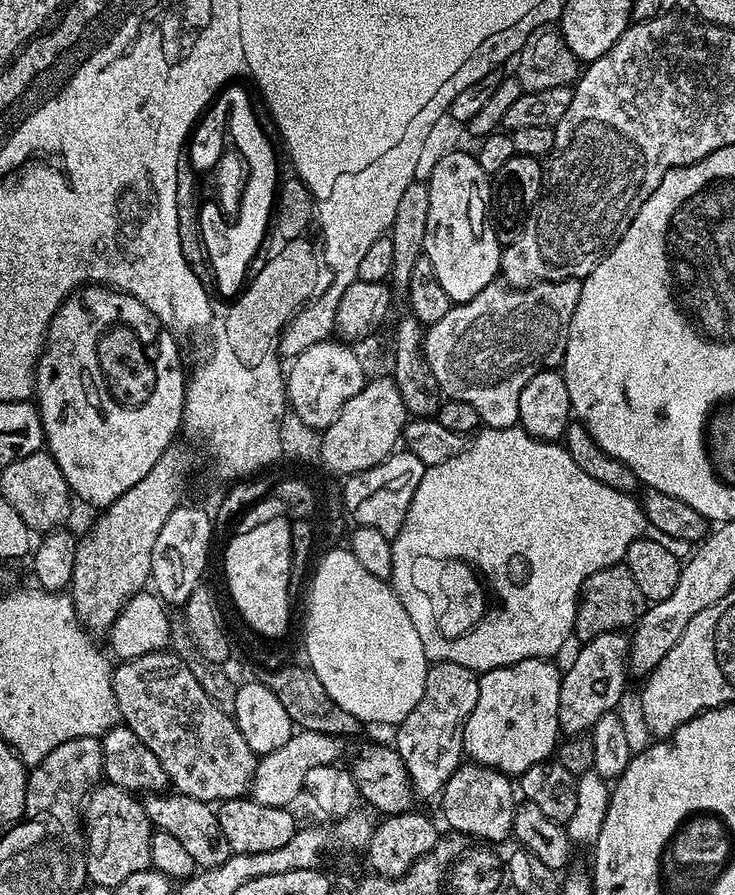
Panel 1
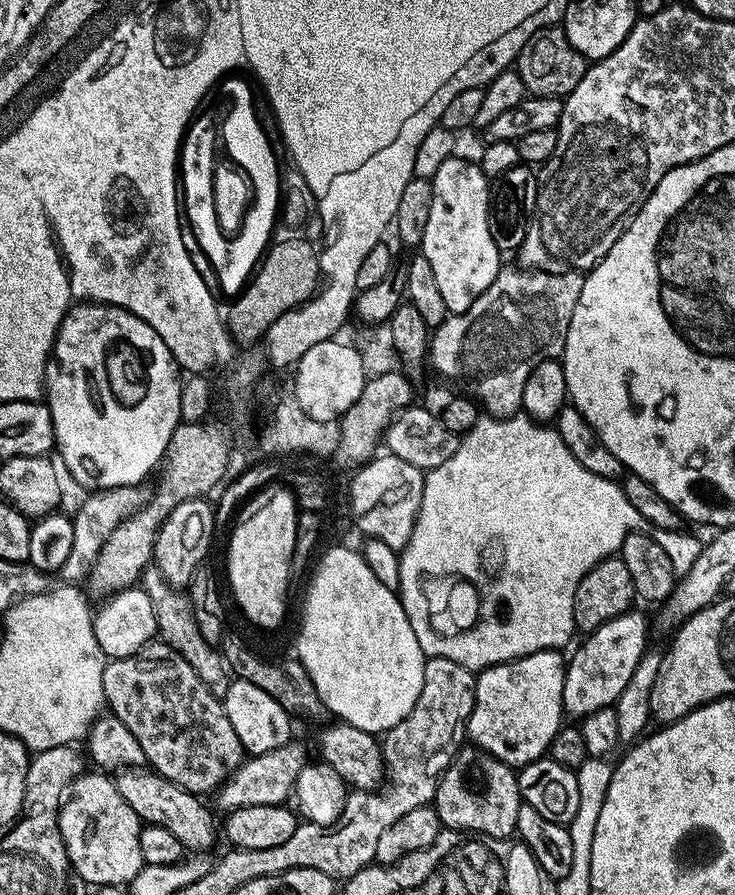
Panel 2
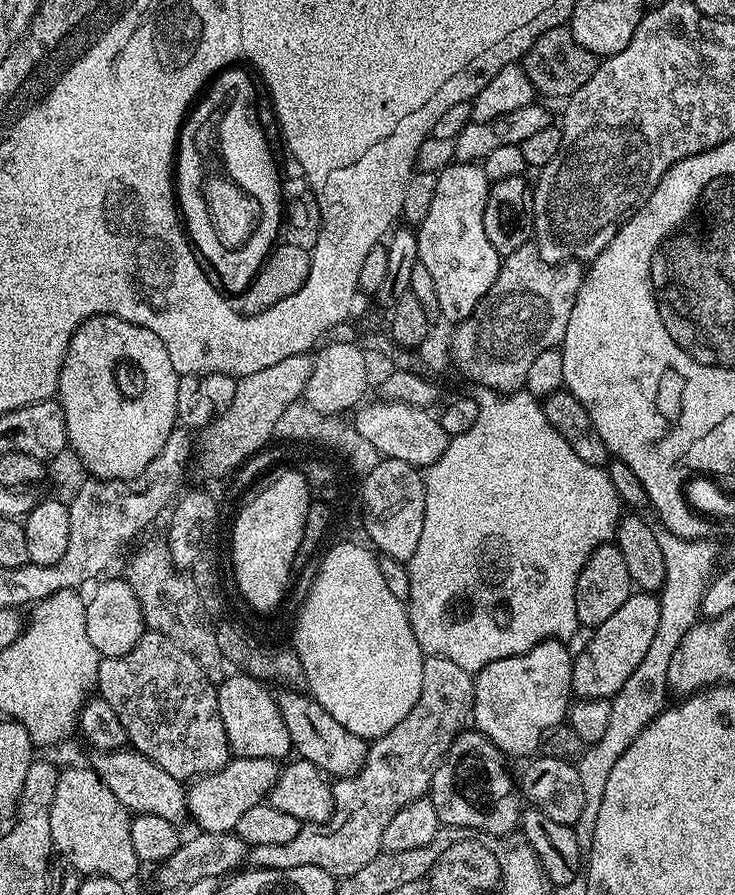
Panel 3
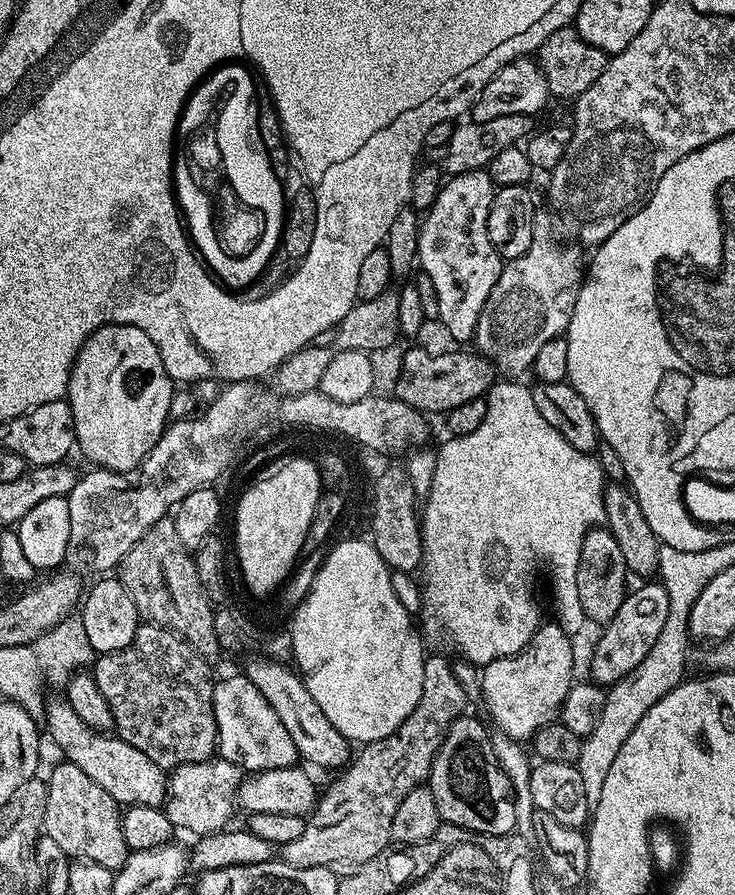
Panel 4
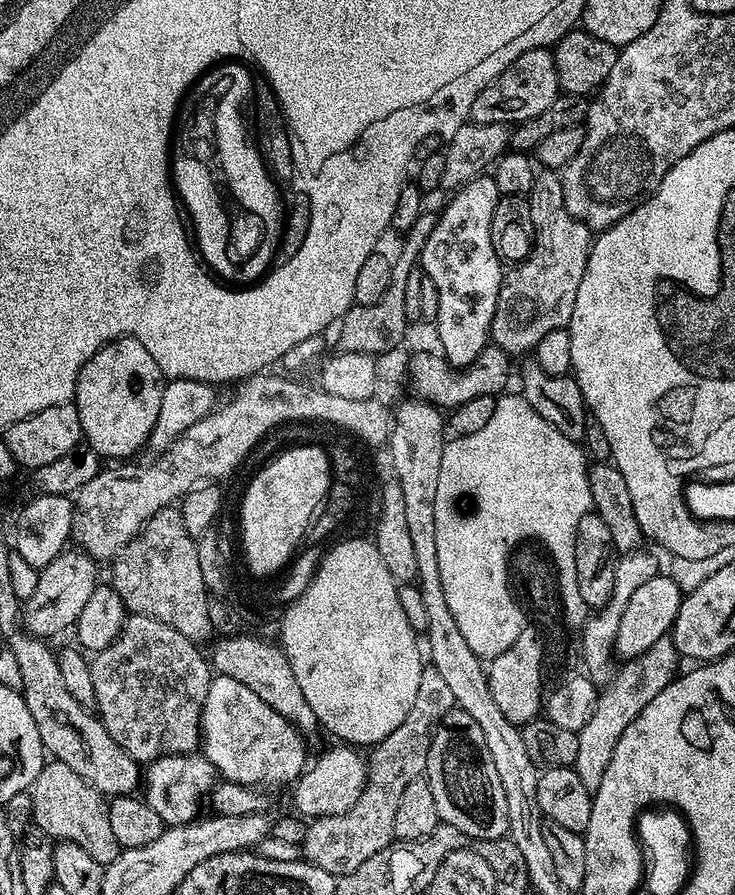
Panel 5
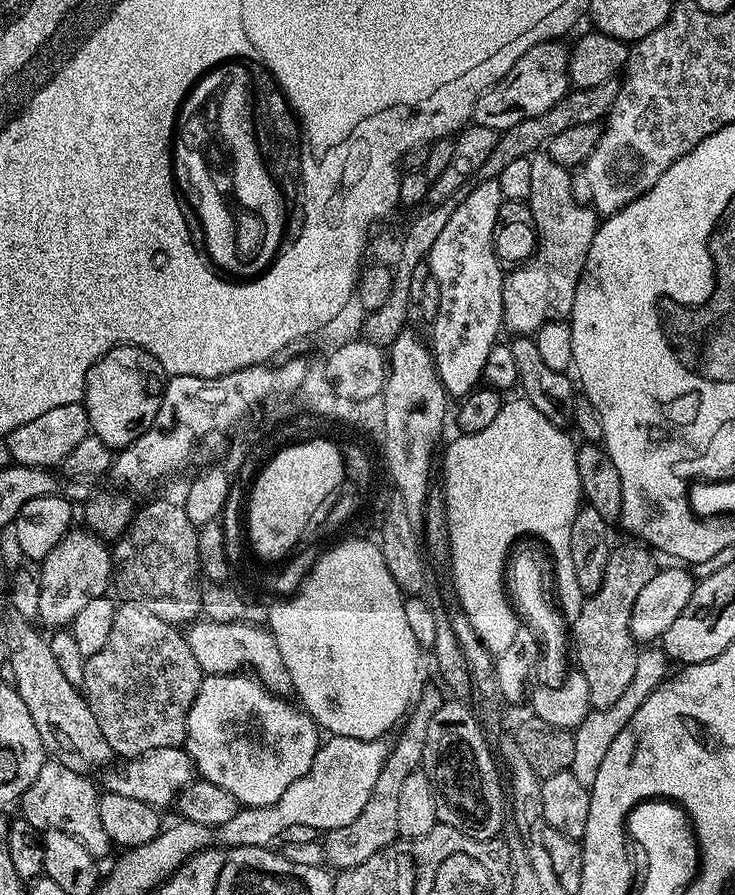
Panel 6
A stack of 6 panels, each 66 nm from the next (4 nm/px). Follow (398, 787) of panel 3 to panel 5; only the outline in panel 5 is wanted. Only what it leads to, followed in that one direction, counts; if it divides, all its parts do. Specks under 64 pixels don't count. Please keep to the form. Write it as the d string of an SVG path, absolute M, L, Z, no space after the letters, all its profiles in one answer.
M425 666L418 678L418 695L414 698L414 706L410 706L410 714L406 714L402 726L398 726L394 734L386 734L382 742L375 744L371 749L372 757L367 757L368 780L358 802L342 814L318 816L309 823L302 845L302 856L307 863L339 878L358 870L362 862L374 858L378 850L393 843L394 813L398 810L398 801L410 782L427 773L432 735L444 715L455 707L454 690L450 690L450 685L436 668Z

